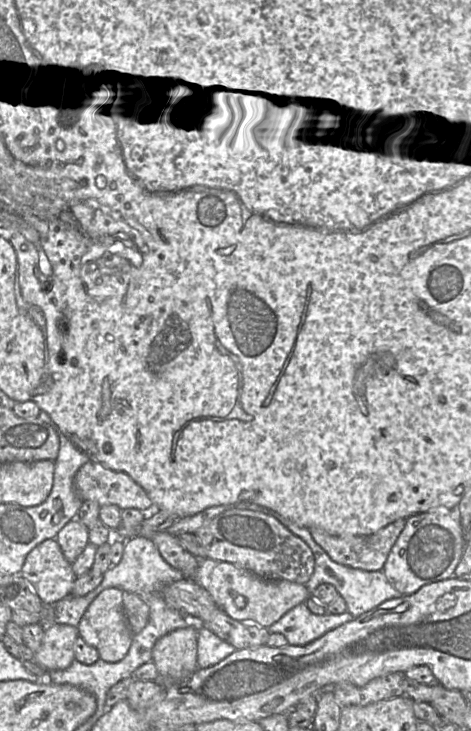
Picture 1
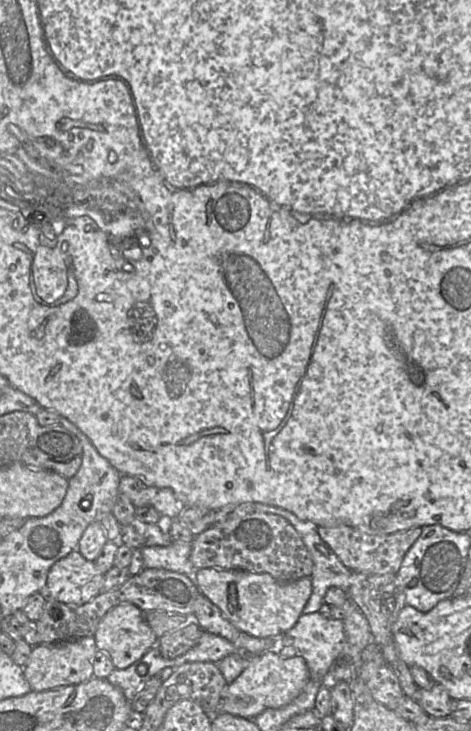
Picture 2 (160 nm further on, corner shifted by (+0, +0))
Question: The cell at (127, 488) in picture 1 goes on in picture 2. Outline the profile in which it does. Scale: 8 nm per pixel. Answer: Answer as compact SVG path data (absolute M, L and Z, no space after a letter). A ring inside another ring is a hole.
M131 475L121 476L119 498L128 499L135 507L154 507L168 521L177 520L187 506L172 490L147 485Z

